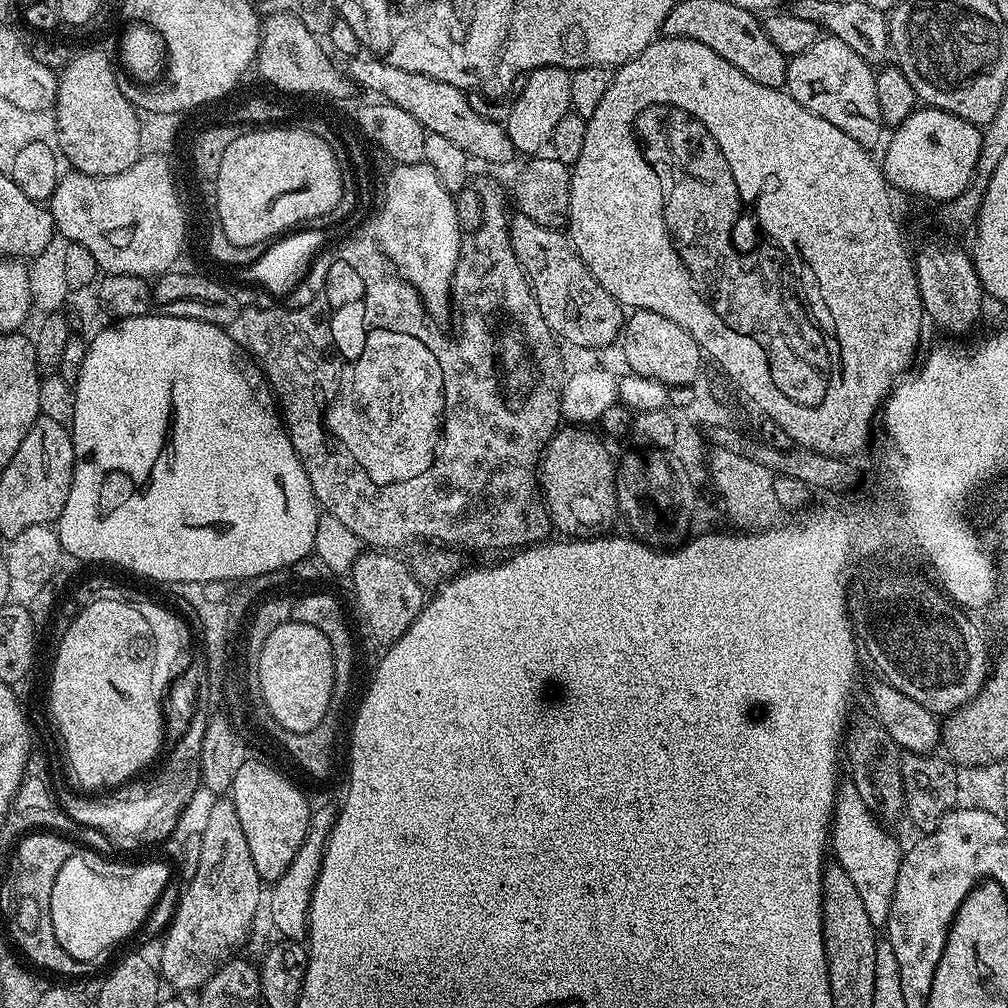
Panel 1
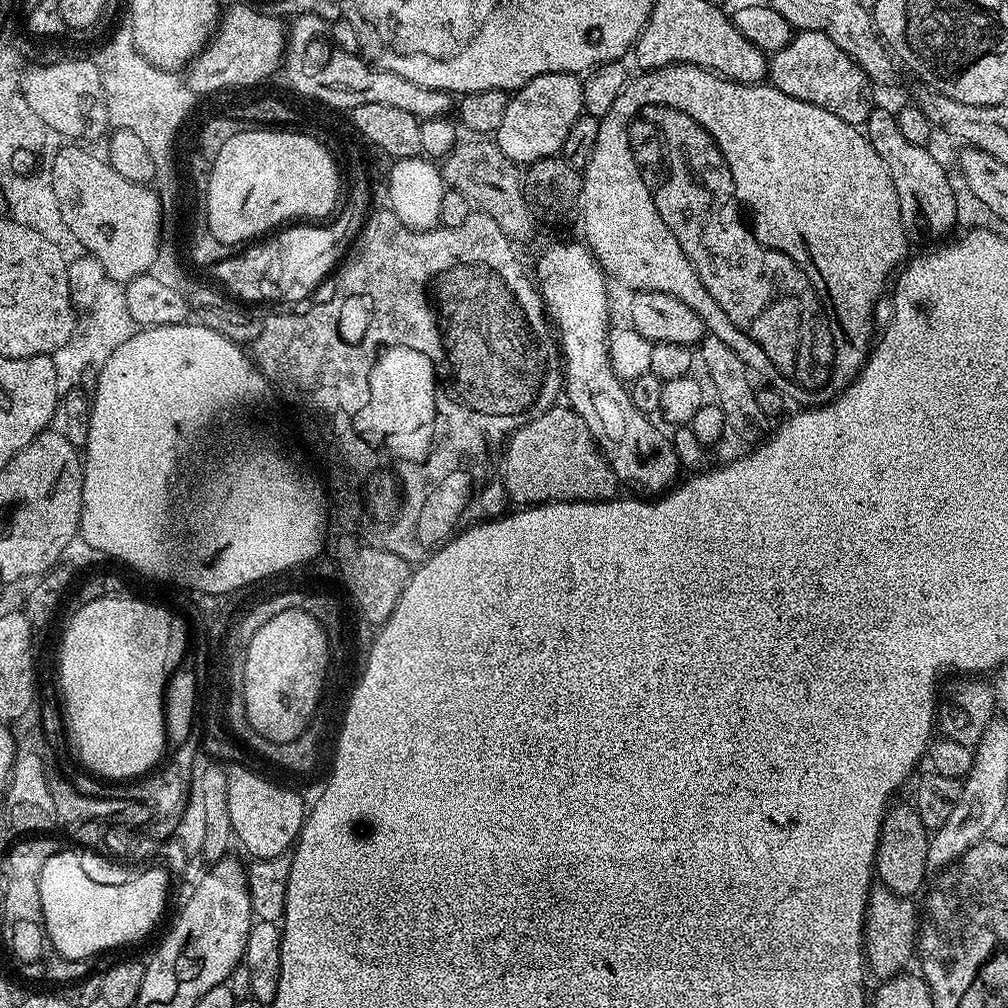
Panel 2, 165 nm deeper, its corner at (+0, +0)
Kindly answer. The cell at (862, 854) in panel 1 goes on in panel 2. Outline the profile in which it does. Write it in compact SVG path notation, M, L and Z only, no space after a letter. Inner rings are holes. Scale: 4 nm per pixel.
M883 886L873 887L872 891L868 893L868 905L866 906L866 910L864 911L864 958L866 961L866 968L869 973L872 972L877 976L877 981L883 982L888 980L892 976L898 976L901 972L905 971L909 967L908 963L913 963L914 953L918 948L918 908L912 905L913 901L908 899L905 896L899 896L898 894L894 894L889 888Z

